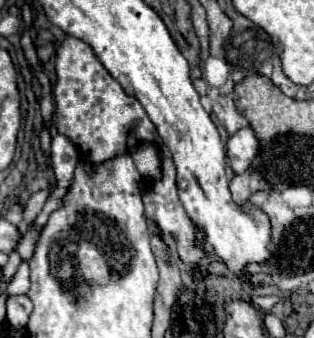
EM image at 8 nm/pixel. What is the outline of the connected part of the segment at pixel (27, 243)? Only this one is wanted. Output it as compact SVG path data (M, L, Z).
M28 229L28 233L22 237L20 247L18 247L18 251L20 251L20 257L22 257L22 259L30 261L30 257L32 257L32 249L34 249L36 241L38 241L38 233L36 233L34 229Z

